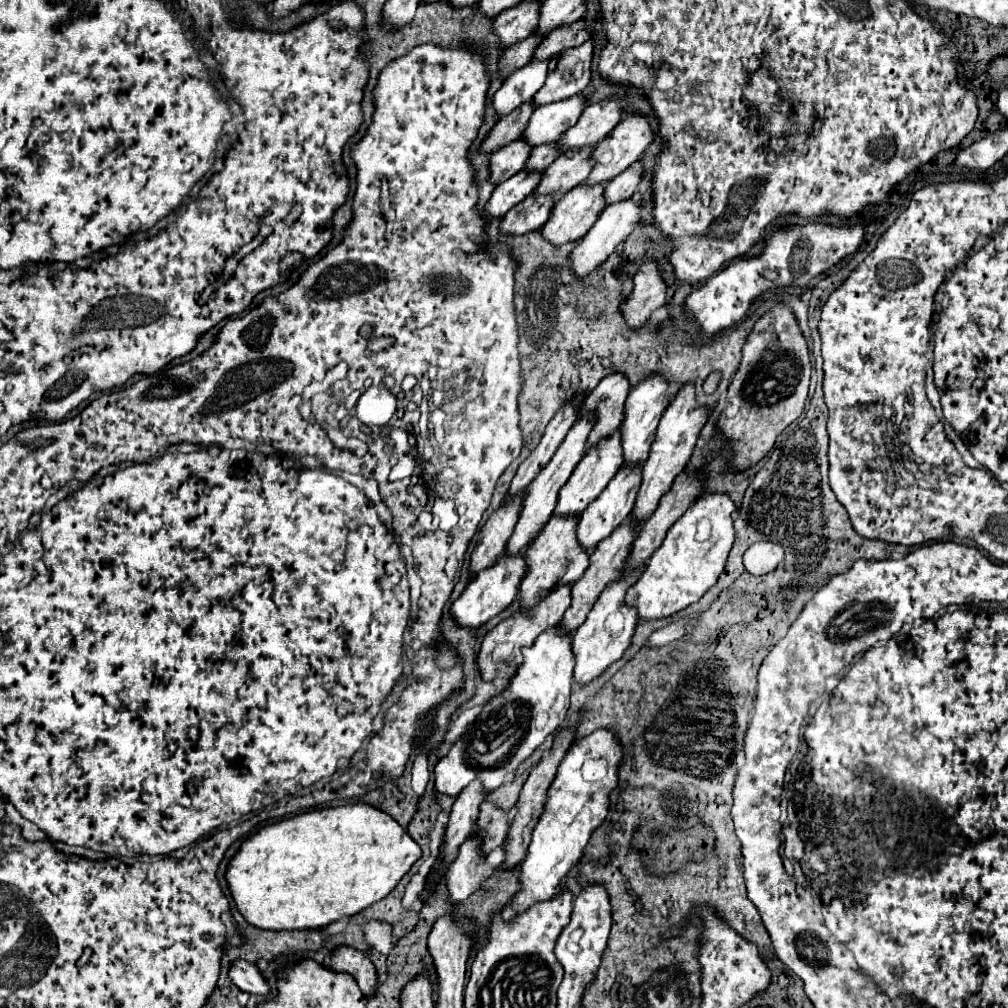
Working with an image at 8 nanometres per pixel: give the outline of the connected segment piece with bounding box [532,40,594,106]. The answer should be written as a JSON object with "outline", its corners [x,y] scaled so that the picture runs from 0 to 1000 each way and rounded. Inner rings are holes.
{"outline":[[[583,40],[573,48],[565,48],[556,52],[556,56],[550,56],[544,62],[544,77],[530,93],[528,101],[532,105],[540,105],[575,93],[585,81],[587,48],[589,46]]]}

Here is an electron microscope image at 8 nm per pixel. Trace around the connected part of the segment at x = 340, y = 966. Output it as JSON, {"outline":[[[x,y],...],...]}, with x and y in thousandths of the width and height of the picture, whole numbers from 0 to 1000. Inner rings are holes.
{"outline":[[[337,938],[329,944],[327,960],[333,964],[345,964],[355,974],[357,982],[367,988],[373,982],[373,962],[363,946],[349,938]]]}

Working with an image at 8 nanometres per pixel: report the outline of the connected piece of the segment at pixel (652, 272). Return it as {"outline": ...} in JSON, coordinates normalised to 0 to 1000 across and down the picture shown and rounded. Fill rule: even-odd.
{"outline":[[[639,260],[629,274],[629,288],[615,300],[621,323],[629,329],[643,321],[649,308],[661,300],[661,282],[649,260]]]}

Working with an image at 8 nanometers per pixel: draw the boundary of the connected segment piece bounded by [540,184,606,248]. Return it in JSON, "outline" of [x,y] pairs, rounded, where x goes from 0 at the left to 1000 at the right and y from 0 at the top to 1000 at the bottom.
{"outline":[[[575,183],[560,192],[546,208],[544,220],[536,226],[538,236],[550,246],[579,236],[583,226],[591,220],[591,214],[597,210],[599,202],[595,202],[595,194],[599,185],[601,183],[583,187]]]}

